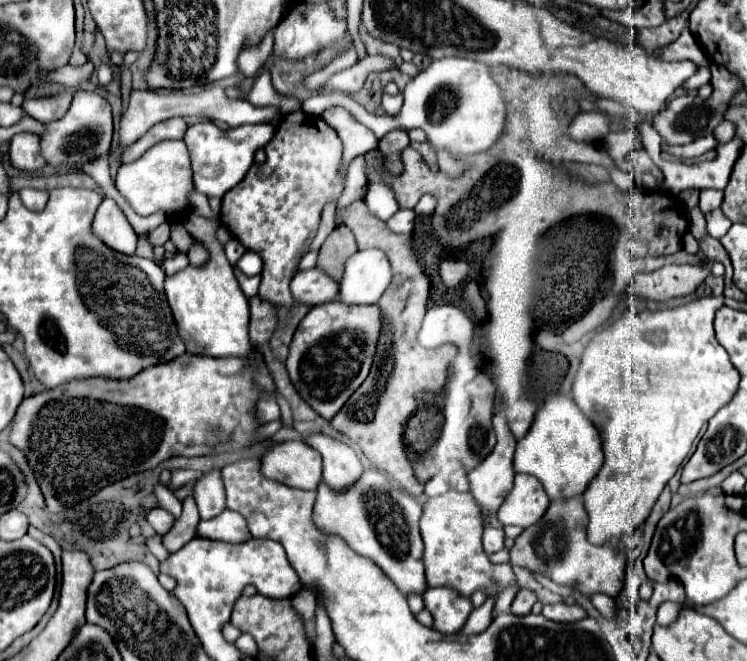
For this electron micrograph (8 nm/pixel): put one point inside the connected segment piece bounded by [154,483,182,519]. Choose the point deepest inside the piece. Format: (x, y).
(166, 499)

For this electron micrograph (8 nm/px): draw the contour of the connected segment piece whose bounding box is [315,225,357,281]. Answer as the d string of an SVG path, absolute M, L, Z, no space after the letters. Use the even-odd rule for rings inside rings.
M337 225L321 245L315 267L325 271L333 281L339 281L345 259L355 251L357 251L357 245L351 229L347 225Z

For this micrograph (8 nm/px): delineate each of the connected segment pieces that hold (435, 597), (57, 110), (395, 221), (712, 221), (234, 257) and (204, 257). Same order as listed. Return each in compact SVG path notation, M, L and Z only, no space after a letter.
M445 587L427 589L423 593L423 601L425 601L425 609L433 615L435 629L447 635L457 633L463 627L469 613L473 611L469 599L461 599L457 591L449 591Z
M61 93L55 97L43 97L43 99L25 99L23 109L29 117L41 121L41 123L51 123L61 119L71 105L71 93Z
M405 209L405 211L401 211L401 213L395 213L395 215L393 215L389 221L385 221L385 223L387 223L389 231L393 231L393 233L397 233L397 231L401 231L401 233L411 233L413 221L415 221L415 213L413 213L411 209Z
M715 209L715 211L707 213L705 221L707 221L707 233L715 239L721 239L731 227L731 221L721 213L721 209Z
M237 240L226 243L223 249L228 261L232 265L235 265L241 256L246 252L246 248Z
M195 245L195 247L187 253L187 257L189 257L189 265L193 265L193 267L203 267L203 265L209 261L209 251L203 249L201 245Z

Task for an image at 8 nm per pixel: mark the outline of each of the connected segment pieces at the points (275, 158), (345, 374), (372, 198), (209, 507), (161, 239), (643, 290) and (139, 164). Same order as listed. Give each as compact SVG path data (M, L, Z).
M293 111L281 117L275 137L265 145L265 153L265 163L253 163L245 179L223 197L221 223L231 231L235 239L239 239L247 247L247 250L259 253L259 257L263 259L263 279L259 287L259 297L275 305L291 307L295 301L289 291L289 281L295 275L295 267L301 261L301 257L309 251L311 239L315 237L321 221L323 205L329 199L337 199L343 191L343 179L339 177L341 139L335 133L335 129L331 129L319 115Z
M339 301L313 307L299 323L289 345L287 373L301 399L323 419L331 421L343 403L365 381L377 335L381 331L381 313L375 305L357 307Z
M373 165L368 177L367 195L363 197L363 201L367 203L367 209L379 217L379 219L389 219L389 215L393 215L399 205L393 197L393 192L387 185L383 185L379 176L377 175L377 167Z
M211 469L201 475L195 485L195 503L201 519L211 519L225 509L225 485L221 479L221 469Z
M164 222L149 235L149 241L153 246L163 245L170 236L170 227L168 222Z
M709 261L701 265L665 265L653 273L639 273L629 291L635 297L665 301L693 293L711 273Z
M161 141L133 163L121 165L117 171L117 189L129 201L137 215L165 213L169 219L183 219L188 212L187 195L193 191L189 153L183 141Z

